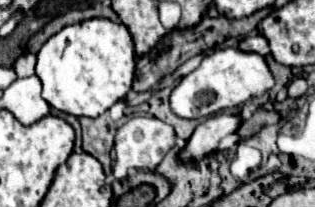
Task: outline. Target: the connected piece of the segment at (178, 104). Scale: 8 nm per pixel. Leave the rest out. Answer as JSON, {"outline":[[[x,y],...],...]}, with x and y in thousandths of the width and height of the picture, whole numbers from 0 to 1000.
{"outline":[[[752,232],[689,242],[644,280],[644,300],[594,367],[543,444],[543,531],[568,570],[651,570],[702,531],[752,522],[784,493],[797,464],[835,464],[873,406],[835,271],[803,251],[759,251]]]}

